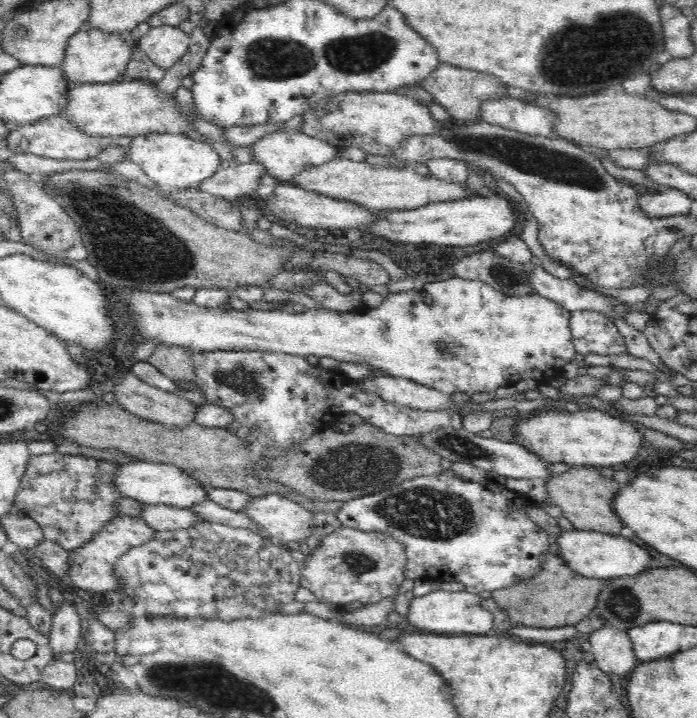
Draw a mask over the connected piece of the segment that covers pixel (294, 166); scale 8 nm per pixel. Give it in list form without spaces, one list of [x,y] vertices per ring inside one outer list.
[[[278,130],[264,134],[251,147],[252,162],[262,166],[265,173],[270,174],[280,182],[290,182],[292,176],[298,174],[299,171],[337,158],[338,152],[334,146],[327,144],[327,142],[301,134],[296,130]]]

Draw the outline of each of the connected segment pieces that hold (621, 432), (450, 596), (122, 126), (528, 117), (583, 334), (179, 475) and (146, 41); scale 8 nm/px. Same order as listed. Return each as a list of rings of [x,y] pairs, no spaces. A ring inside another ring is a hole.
[[[578,410],[573,413],[567,411],[550,411],[543,412],[539,415],[532,415],[530,418],[518,422],[515,428],[515,434],[523,434],[527,436],[529,443],[525,444],[532,452],[544,458],[548,462],[564,462],[574,467],[593,467],[599,469],[601,467],[608,468],[616,466],[616,464],[632,464],[646,454],[648,443],[645,432],[638,430],[634,424],[630,424],[626,419],[611,416],[602,410]]]
[[[464,591],[431,592],[420,598],[415,598],[407,614],[407,621],[415,629],[422,629],[434,634],[446,635],[486,635],[494,626],[494,614],[484,610],[478,594]]]
[[[127,80],[122,83],[112,81],[109,83],[84,83],[71,87],[66,92],[66,104],[63,106],[61,114],[79,131],[79,134],[84,134],[90,137],[138,137],[145,133],[164,133],[169,134],[184,134],[188,132],[189,126],[187,122],[181,120],[180,113],[174,109],[174,101],[162,101],[154,86],[145,80]]]
[[[510,96],[484,98],[478,106],[479,121],[522,134],[553,137],[553,116],[548,109]]]
[[[575,310],[570,321],[573,343],[580,354],[616,356],[628,352],[624,336],[610,315],[599,310]]]
[[[138,460],[134,463],[126,463],[117,472],[119,488],[122,494],[138,500],[145,505],[166,505],[176,508],[192,509],[200,506],[203,502],[213,501],[210,498],[208,485],[188,474],[186,470],[178,466],[151,463],[148,461]]]
[[[160,25],[150,28],[138,45],[154,65],[167,71],[188,52],[189,38],[178,26]]]

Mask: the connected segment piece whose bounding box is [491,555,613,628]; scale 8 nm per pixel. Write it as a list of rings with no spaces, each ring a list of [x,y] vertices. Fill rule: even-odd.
[[[550,555],[548,562],[543,566],[542,572],[529,583],[514,585],[507,589],[500,589],[492,592],[491,596],[494,602],[502,610],[507,611],[507,616],[517,625],[532,626],[536,628],[556,628],[564,626],[577,627],[580,622],[586,618],[592,618],[598,615],[598,603],[600,603],[601,592],[612,586],[613,579],[588,578],[574,570],[570,563],[562,558],[561,555]]]

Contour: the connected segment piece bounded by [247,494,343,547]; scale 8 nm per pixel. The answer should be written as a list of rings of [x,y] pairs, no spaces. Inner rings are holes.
[[[271,494],[254,498],[251,505],[247,508],[247,513],[271,532],[271,541],[275,545],[282,547],[285,547],[288,542],[304,542],[310,536],[324,538],[343,527],[336,512],[324,510],[314,512],[289,498],[284,498],[282,495]]]

